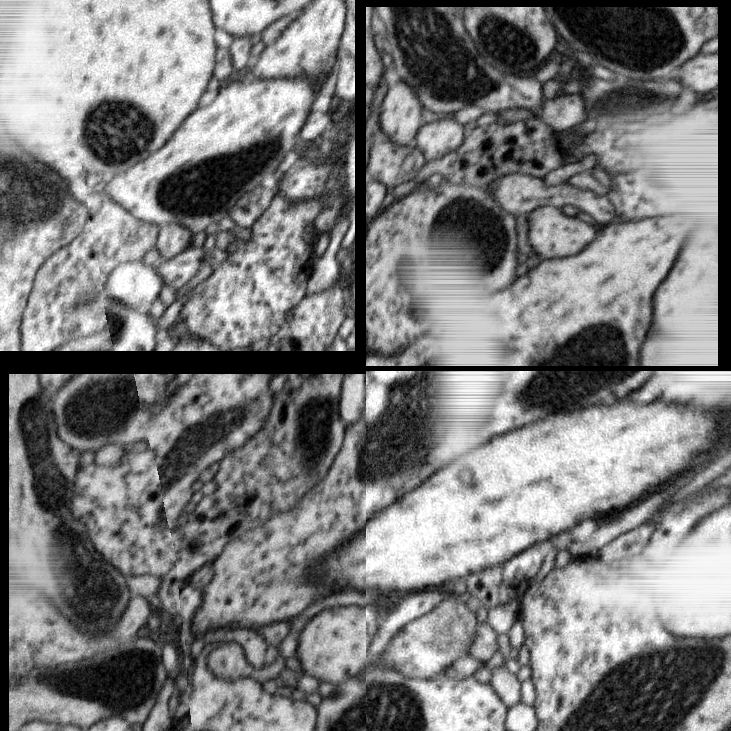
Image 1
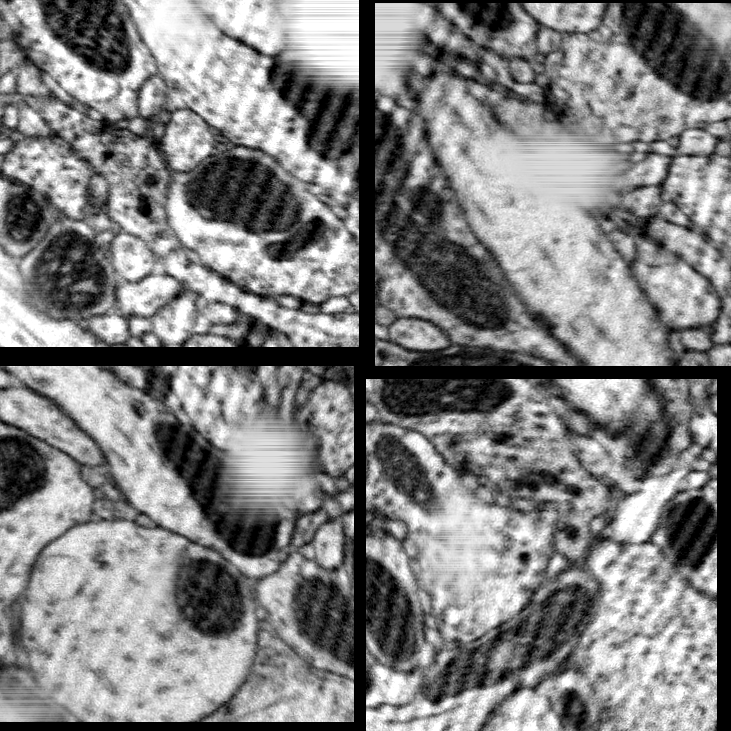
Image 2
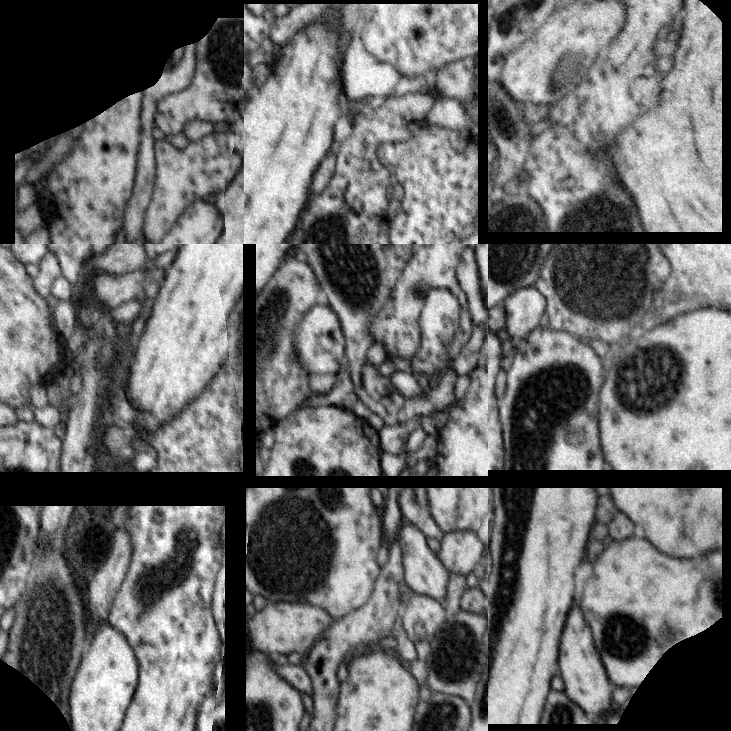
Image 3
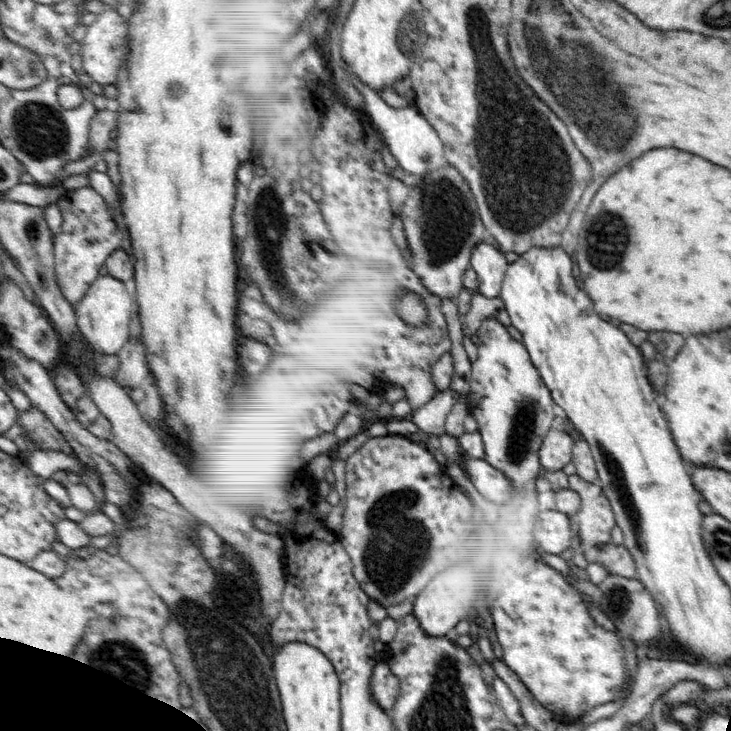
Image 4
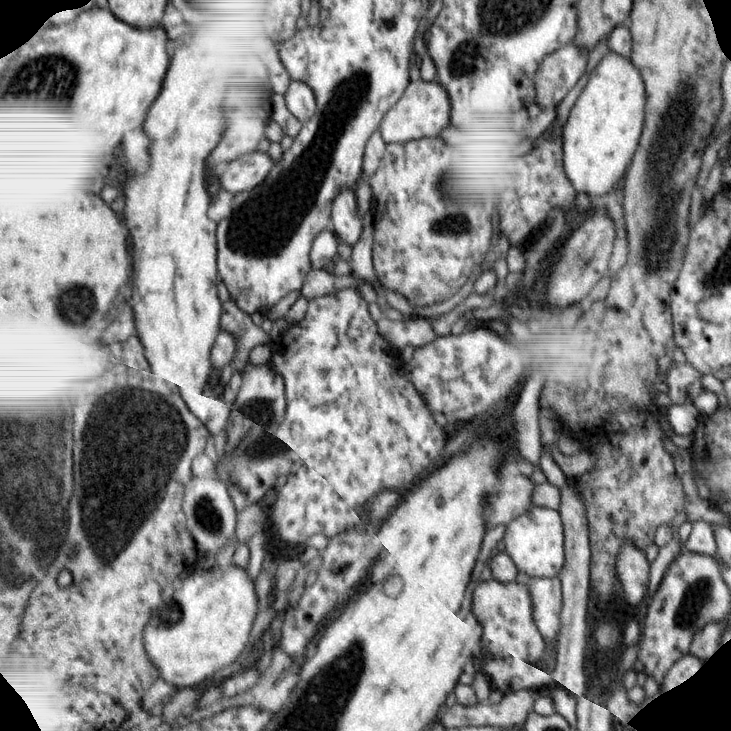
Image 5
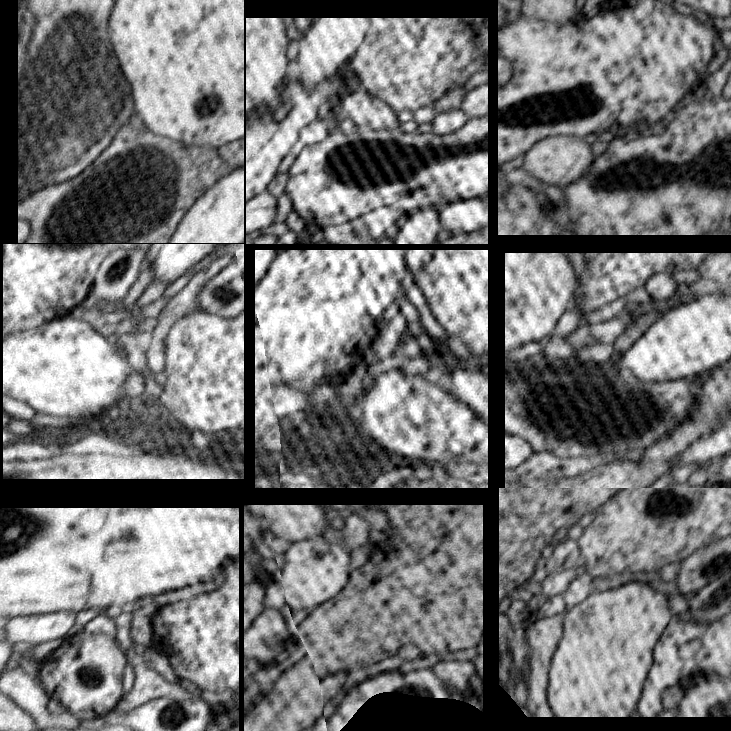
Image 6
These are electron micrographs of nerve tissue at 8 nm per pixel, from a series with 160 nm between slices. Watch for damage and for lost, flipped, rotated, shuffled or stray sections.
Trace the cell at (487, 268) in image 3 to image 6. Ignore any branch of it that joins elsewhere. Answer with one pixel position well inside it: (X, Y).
(234, 291)

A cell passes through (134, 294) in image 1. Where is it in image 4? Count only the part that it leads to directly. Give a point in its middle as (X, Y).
(491, 267)

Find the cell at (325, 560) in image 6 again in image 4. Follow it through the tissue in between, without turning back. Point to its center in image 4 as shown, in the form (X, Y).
(103, 316)

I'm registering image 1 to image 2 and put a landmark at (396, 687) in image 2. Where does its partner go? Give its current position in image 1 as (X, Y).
(57, 406)

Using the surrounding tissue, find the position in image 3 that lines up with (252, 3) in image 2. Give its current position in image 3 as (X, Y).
(88, 693)

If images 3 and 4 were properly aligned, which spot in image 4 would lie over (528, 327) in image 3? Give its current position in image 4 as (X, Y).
(504, 265)

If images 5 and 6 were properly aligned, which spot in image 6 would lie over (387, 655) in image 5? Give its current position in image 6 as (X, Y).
(120, 538)

